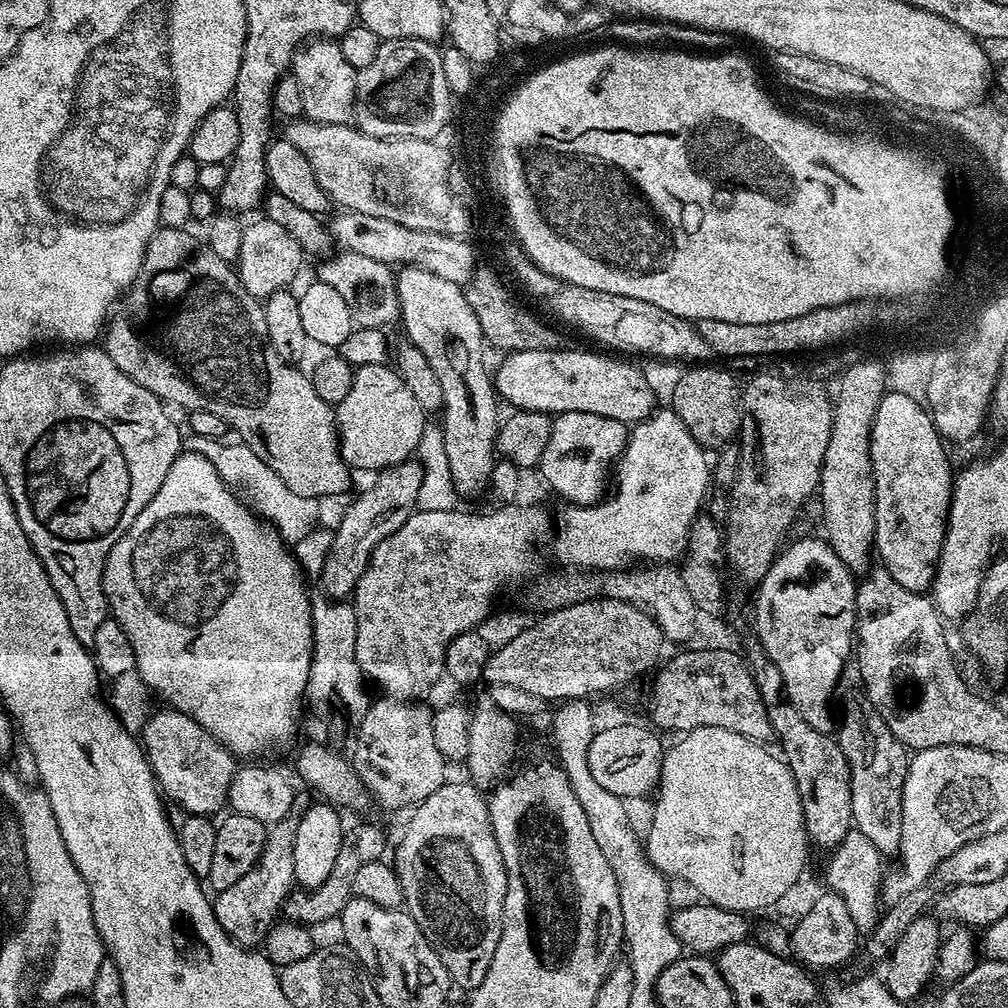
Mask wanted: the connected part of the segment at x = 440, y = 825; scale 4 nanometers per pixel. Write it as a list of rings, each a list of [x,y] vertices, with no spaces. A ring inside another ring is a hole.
[[[445,782],[441,788],[434,790],[434,794],[430,794],[430,798],[415,805],[414,811],[411,813],[413,816],[409,818],[408,825],[405,826],[404,833],[400,836],[400,845],[396,848],[396,860],[394,859],[398,882],[402,884],[404,908],[414,918],[414,922],[418,922],[422,934],[426,934],[428,944],[438,954],[442,966],[446,966],[449,981],[455,987],[457,984],[458,987],[465,988],[465,990],[482,986],[482,978],[486,978],[486,970],[490,970],[490,962],[494,962],[494,950],[498,950],[498,942],[502,934],[504,899],[508,889],[508,872],[504,868],[502,854],[498,850],[498,842],[494,838],[494,830],[488,813],[488,801],[483,795],[481,797],[480,795],[482,795],[481,789],[471,782],[465,782],[465,784]]]

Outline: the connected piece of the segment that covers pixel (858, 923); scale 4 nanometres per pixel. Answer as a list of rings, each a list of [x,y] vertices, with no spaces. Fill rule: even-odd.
[[[853,830],[842,838],[837,848],[831,849],[828,865],[824,868],[824,876],[828,879],[827,887],[850,910],[850,918],[854,918],[854,926],[864,934],[871,933],[880,922],[882,915],[881,880],[886,875],[886,868],[880,865],[882,853],[866,838],[866,834]]]

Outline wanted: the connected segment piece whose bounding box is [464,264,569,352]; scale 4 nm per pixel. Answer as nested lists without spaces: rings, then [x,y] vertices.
[[[490,266],[475,267],[471,279],[465,285],[465,296],[470,308],[482,326],[485,341],[502,352],[521,352],[522,350],[565,351],[569,344],[565,336],[542,322],[538,317],[522,308],[504,286],[501,278]]]

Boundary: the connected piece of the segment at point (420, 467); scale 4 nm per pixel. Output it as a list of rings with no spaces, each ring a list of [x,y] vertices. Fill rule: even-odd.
[[[419,459],[403,460],[393,468],[383,469],[373,479],[377,480],[345,510],[340,525],[332,532],[330,546],[323,553],[324,565],[320,568],[320,588],[327,599],[344,602],[355,593],[374,550],[412,517],[412,507],[418,498],[423,477],[424,465]]]

